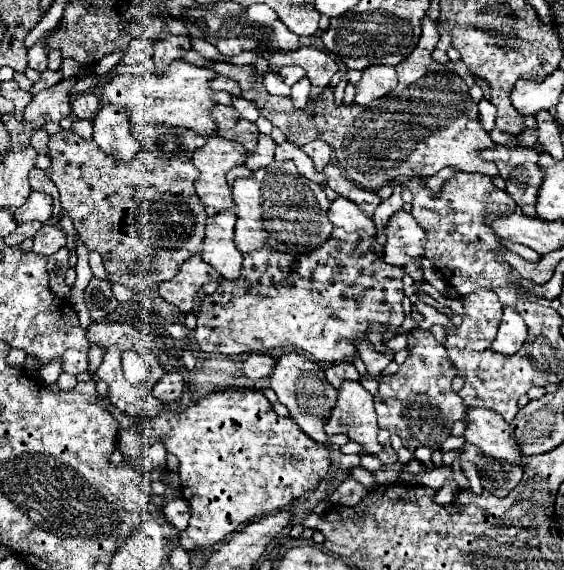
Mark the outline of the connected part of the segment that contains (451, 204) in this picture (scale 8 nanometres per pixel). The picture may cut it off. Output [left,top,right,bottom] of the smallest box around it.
[406,173,528,355]

